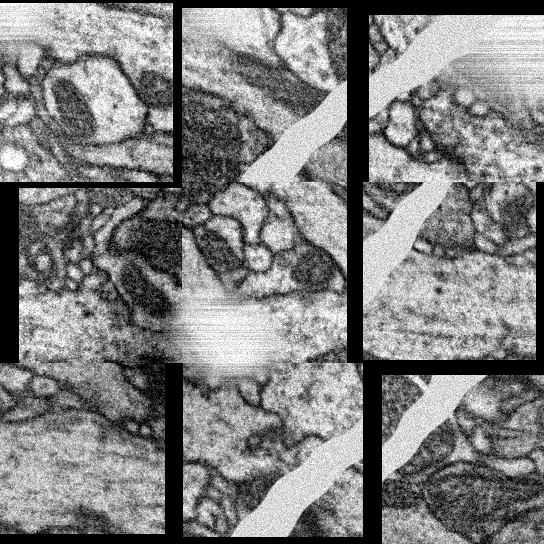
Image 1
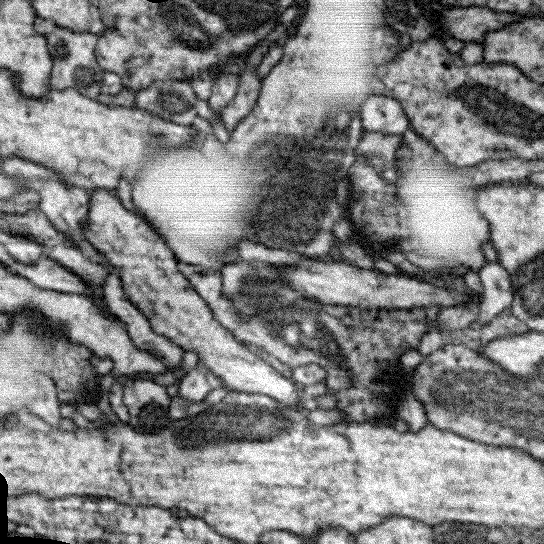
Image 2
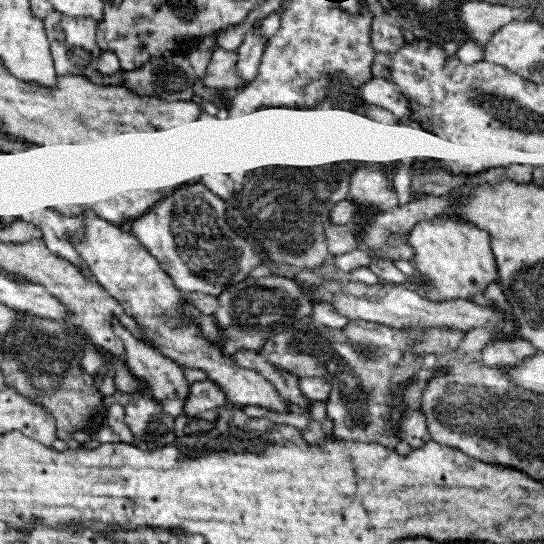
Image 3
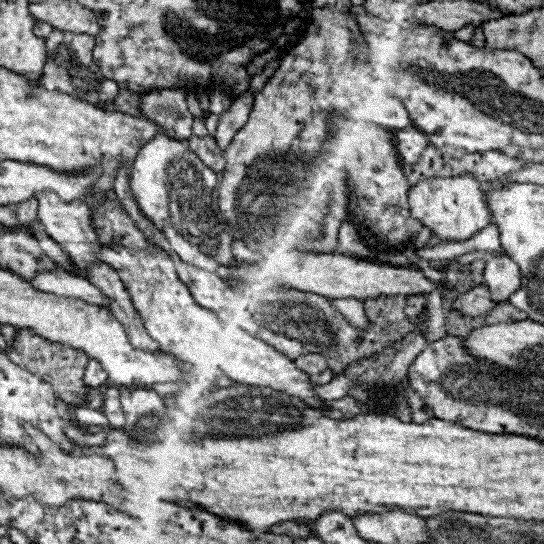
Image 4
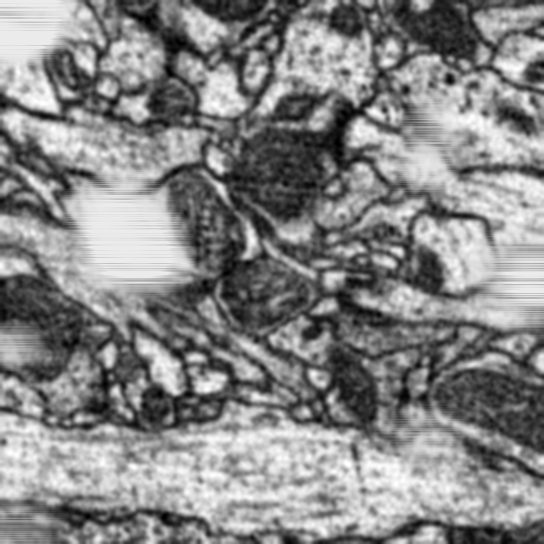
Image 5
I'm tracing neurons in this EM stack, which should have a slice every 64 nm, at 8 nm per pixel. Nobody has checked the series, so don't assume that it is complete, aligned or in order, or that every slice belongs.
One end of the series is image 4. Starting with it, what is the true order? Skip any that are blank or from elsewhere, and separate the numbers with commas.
4, 2, 3, 5, 1

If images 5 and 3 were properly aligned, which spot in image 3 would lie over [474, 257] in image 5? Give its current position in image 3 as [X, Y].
[475, 271]

